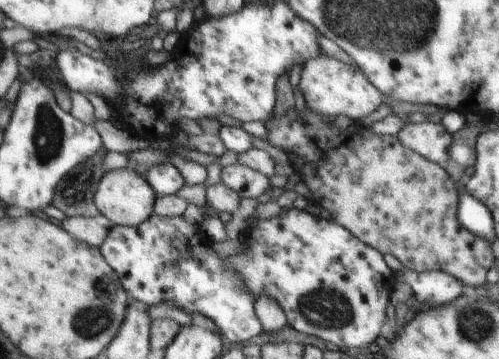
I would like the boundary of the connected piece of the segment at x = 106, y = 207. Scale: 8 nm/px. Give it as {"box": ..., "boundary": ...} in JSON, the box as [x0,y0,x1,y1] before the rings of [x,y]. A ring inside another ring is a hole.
{"box":[93,167,157,227],"boundary":[[[124,167],[124,169],[103,173],[93,199],[102,219],[108,219],[116,226],[136,227],[154,215],[157,195],[146,179],[131,167]]]}

